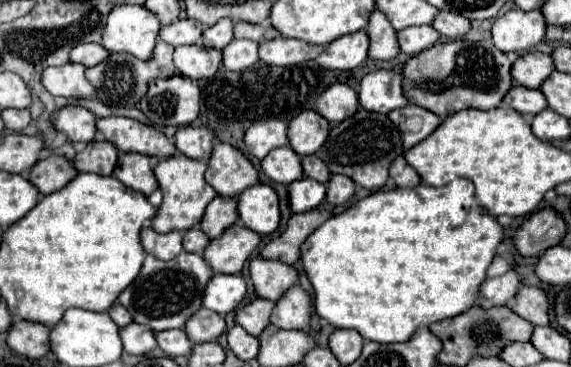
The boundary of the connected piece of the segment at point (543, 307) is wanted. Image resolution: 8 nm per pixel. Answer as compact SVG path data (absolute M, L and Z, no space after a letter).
M530 285L520 287L520 291L512 303L512 311L534 325L550 323L550 317L548 317L550 301L548 301L546 291L540 287L530 287Z

